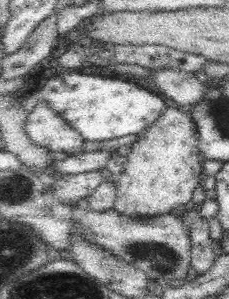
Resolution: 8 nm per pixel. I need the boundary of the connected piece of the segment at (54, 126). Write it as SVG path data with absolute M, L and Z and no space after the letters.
M45 99L27 117L25 133L33 144L49 150L49 152L63 152L67 156L83 154L83 137L73 130L59 114L55 114Z

